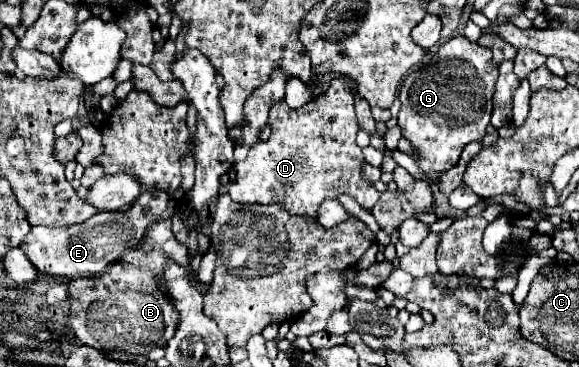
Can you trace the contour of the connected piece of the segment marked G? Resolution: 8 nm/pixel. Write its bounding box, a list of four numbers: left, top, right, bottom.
[397,35,499,175]

